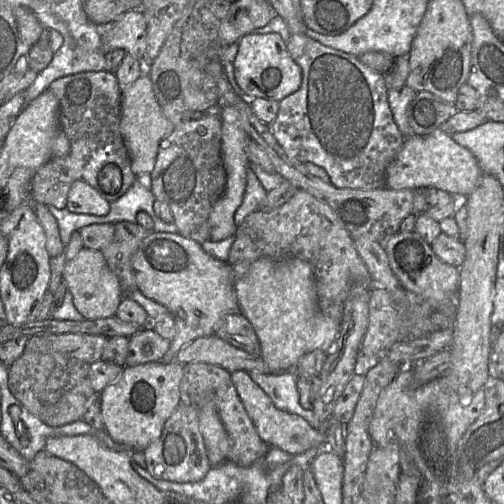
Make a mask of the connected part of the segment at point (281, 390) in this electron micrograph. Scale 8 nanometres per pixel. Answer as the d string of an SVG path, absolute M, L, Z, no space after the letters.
M295 369L270 374L251 371L249 375L279 410L296 414L305 419L311 427L325 432L328 421L321 422L312 410L305 409L300 404L297 390L298 374Z

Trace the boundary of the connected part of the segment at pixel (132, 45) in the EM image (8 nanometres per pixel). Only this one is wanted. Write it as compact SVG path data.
M140 9L129 10L113 22L105 24L101 42L105 53L120 48L137 59L144 58L147 22L143 12Z

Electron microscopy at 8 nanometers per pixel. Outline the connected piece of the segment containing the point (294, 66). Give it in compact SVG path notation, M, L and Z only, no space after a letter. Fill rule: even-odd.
M252 32L243 36L238 43L234 74L248 99L263 98L280 102L299 89L302 82L301 68L290 56L287 43L278 33Z

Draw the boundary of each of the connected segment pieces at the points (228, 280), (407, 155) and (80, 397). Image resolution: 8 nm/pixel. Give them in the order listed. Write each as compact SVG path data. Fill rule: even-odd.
M150 232L133 254L131 263L137 290L145 297L165 306L175 320L176 334L160 360L164 364L174 362L177 353L191 341L214 335L219 323L226 316L240 312L234 275L228 263L210 256L202 249L201 244L179 233Z
M440 128L426 136L406 137L395 159L385 171L385 187L393 190L436 188L455 198L465 198L478 185L483 171L475 156Z
M23 350L21 356L9 366L8 385L13 396L28 411L49 426L63 426L81 420L90 404L97 397L90 382L90 365L58 352L41 353Z

